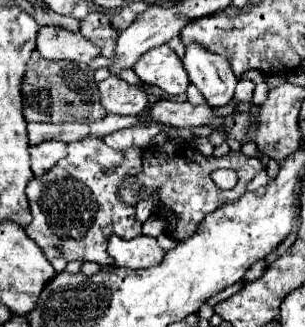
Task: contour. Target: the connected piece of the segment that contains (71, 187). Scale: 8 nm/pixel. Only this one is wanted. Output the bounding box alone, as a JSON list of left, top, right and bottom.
[26,137,142,271]

